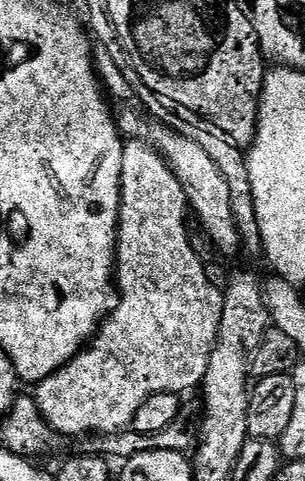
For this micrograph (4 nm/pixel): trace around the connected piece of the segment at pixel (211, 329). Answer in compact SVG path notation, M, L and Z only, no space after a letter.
M129 139L124 145L124 153L122 154L120 227L116 229L116 270L114 273L114 283L118 289L116 306L112 309L104 323L101 324L99 332L92 337L87 346L81 348L80 353L76 357L66 366L59 368L50 378L46 378L42 383L35 385L34 388L36 406L53 433L60 435L61 432L64 436L80 436L83 432L97 432L101 438L115 436L131 429L134 422L134 414L138 414L138 406L142 406L142 402L146 402L146 398L150 398L159 392L185 394L184 392L190 391L191 388L199 389L203 385L206 366L210 366L210 354L214 350L216 339L218 338L218 326L222 322L224 294L214 286L210 286L210 282L206 282L205 263L191 249L191 242L189 240L190 228L184 225L184 219L187 216L190 216L188 199L182 190L182 184L178 182L178 178L172 173L172 167L168 164L168 161L156 151L155 147L149 146L143 139Z

